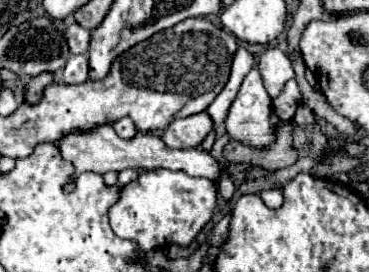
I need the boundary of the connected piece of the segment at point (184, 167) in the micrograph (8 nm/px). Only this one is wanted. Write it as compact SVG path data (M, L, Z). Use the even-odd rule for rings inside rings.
M101 125L89 133L81 133L81 131L73 131L69 135L65 135L59 141L59 149L65 161L75 165L75 173L71 177L71 183L64 187L65 193L70 193L75 188L74 179L83 171L93 171L93 173L107 173L107 171L123 171L123 169L139 169L139 171L155 171L155 169L171 169L171 171L183 171L189 177L207 177L211 181L219 181L221 173L227 171L229 177L235 183L241 183L247 179L247 173L253 169L251 163L239 163L239 165L231 165L227 163L225 169L221 167L221 163L211 155L211 151L205 149L169 149L159 137L155 135L135 135L135 139L119 139L117 133L113 131L111 125Z

